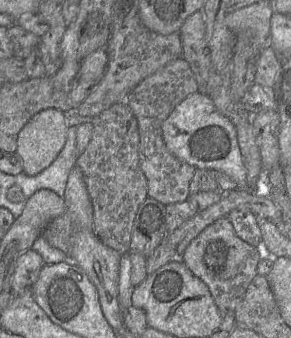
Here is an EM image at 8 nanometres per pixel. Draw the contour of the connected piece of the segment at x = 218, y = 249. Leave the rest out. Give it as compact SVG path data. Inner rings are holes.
M222 217L207 226L185 248L181 261L209 288L210 293L223 316L234 314L246 290L257 274L259 261L266 254L238 237L232 223Z

